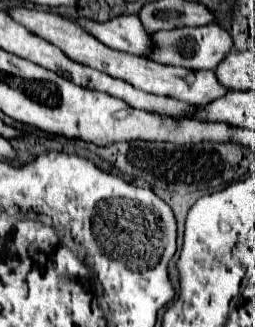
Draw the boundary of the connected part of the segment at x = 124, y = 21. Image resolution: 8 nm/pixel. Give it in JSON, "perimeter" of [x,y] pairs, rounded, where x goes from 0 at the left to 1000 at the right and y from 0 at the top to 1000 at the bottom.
{"perimeter":[[[463,49],[431,67],[384,73],[337,55],[275,55],[322,86],[337,86],[353,104],[369,104],[384,122],[400,122],[416,141],[502,159],[525,171],[573,171],[596,153],[596,98],[580,98],[541,49]]]}

